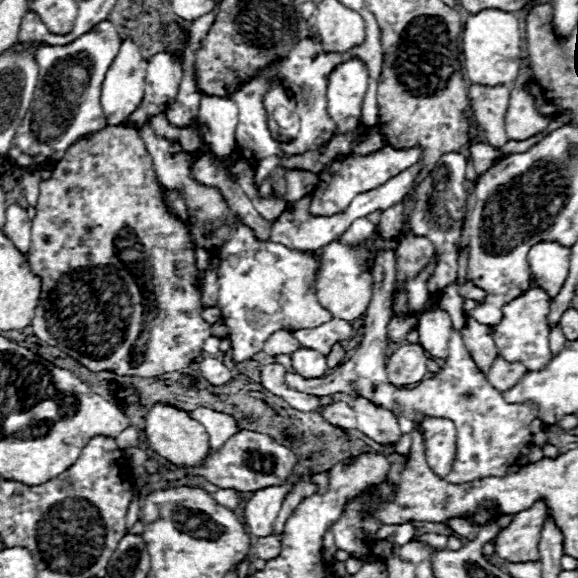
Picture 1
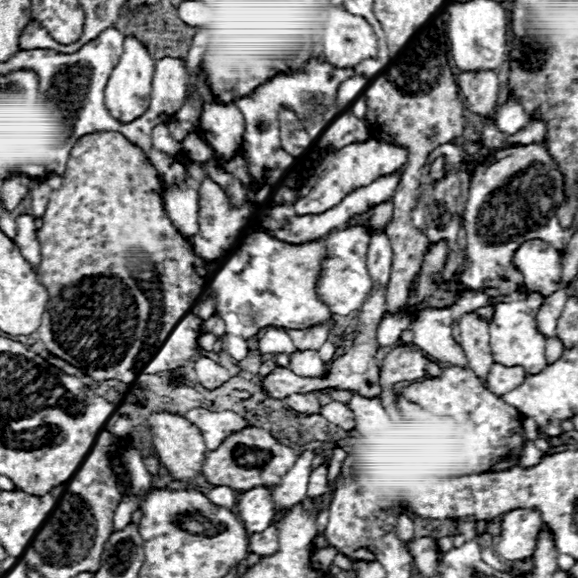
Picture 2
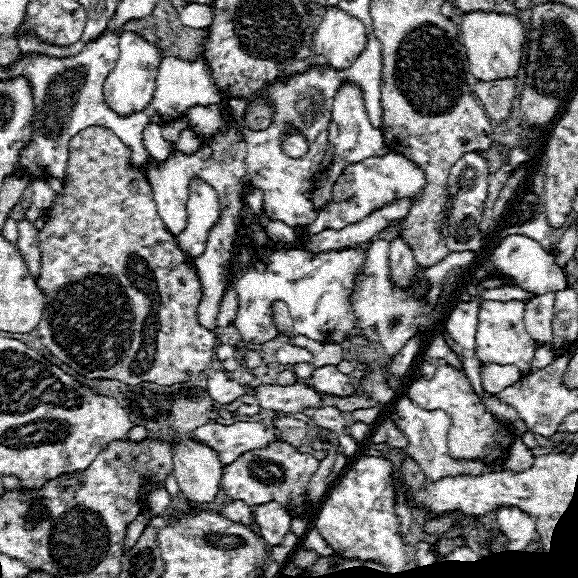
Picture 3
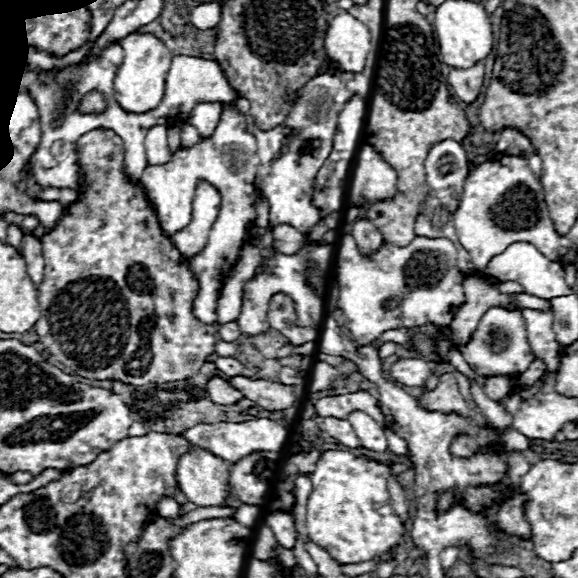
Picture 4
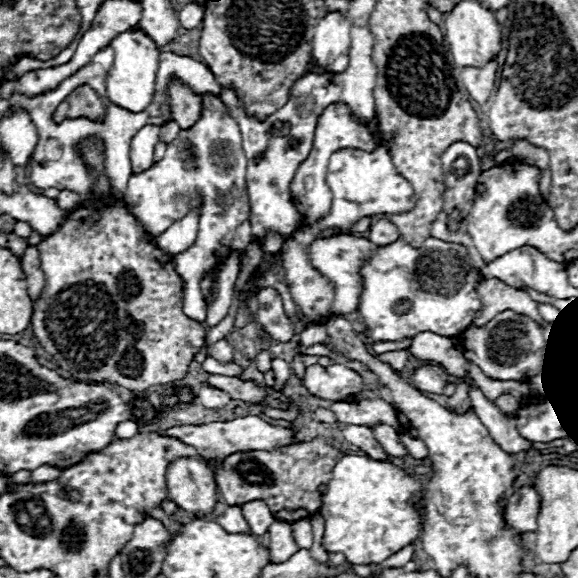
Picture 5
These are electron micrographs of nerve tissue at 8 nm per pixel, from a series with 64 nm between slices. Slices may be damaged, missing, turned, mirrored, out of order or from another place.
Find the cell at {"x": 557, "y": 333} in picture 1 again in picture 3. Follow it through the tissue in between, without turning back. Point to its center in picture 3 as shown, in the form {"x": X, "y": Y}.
{"x": 544, "y": 356}

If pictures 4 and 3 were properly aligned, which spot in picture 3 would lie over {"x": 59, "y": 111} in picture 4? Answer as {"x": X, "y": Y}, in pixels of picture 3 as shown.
{"x": 54, "y": 111}

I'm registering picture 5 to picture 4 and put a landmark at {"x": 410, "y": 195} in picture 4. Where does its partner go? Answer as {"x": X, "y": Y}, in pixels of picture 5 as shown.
{"x": 424, "y": 198}

